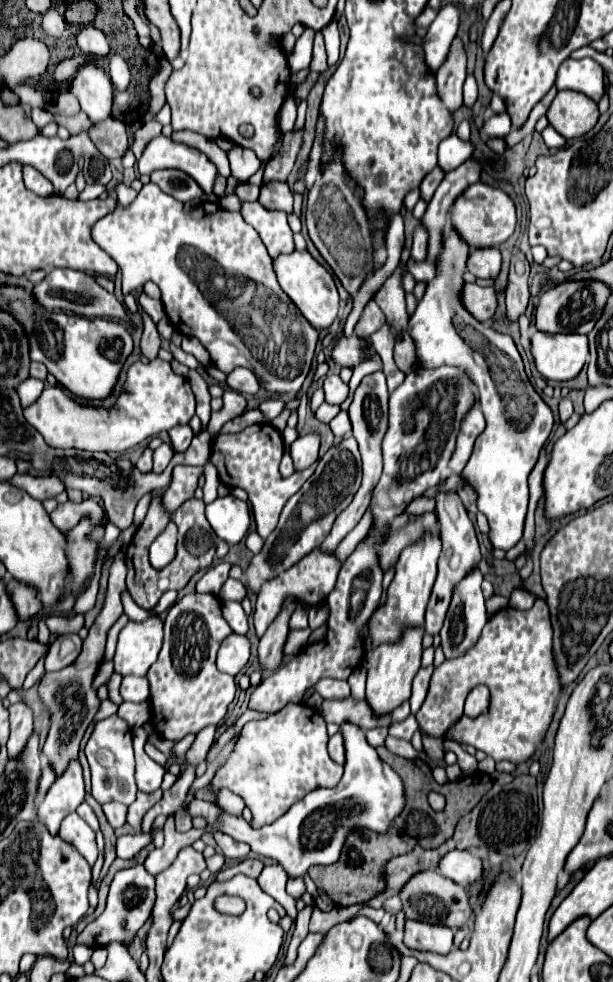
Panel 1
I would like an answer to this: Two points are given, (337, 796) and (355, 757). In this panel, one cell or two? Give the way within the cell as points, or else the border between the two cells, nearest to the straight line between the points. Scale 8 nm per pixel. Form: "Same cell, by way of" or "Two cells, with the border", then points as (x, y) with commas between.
Same cell, by way of (355, 785)

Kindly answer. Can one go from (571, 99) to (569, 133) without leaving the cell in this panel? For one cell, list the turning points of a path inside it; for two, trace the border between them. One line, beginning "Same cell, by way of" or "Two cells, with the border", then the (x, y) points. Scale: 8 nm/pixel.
Same cell, by way of (567, 116)

